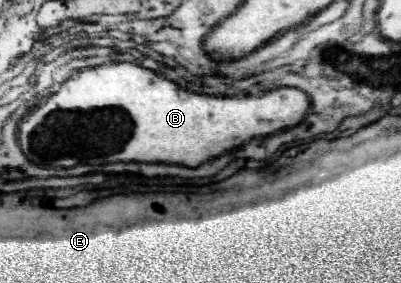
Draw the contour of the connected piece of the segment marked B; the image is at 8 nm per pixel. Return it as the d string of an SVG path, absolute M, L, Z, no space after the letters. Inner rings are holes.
M106 62L102 66L86 68L86 70L76 72L72 78L68 78L62 84L62 88L56 94L48 96L46 102L32 108L32 112L28 112L22 120L22 124L20 124L20 136L18 138L20 138L20 146L22 146L22 152L26 154L26 158L32 160L34 164L46 166L46 168L72 168L76 164L110 164L110 162L130 162L130 160L134 160L134 162L182 164L182 166L196 168L196 166L204 164L210 158L216 158L216 156L220 156L228 150L234 150L234 148L242 146L248 140L264 138L264 136L276 134L280 130L286 130L286 128L292 128L292 126L300 124L306 118L308 108L310 108L310 98L308 98L306 92L302 92L298 88L276 88L276 90L264 92L262 96L206 96L206 94L196 94L196 92L190 92L186 88L180 88L176 82L172 82L166 76L156 74L156 72L152 72L144 66L138 66L138 64L132 64L132 62Z

